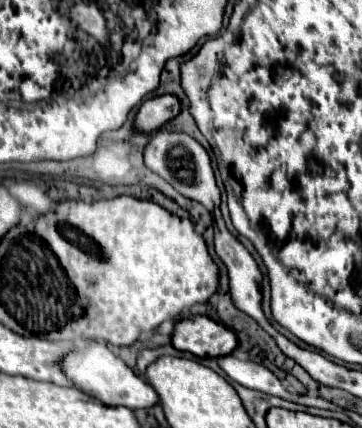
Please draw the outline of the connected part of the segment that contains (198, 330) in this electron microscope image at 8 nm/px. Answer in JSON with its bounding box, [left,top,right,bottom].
[172,315,238,359]

